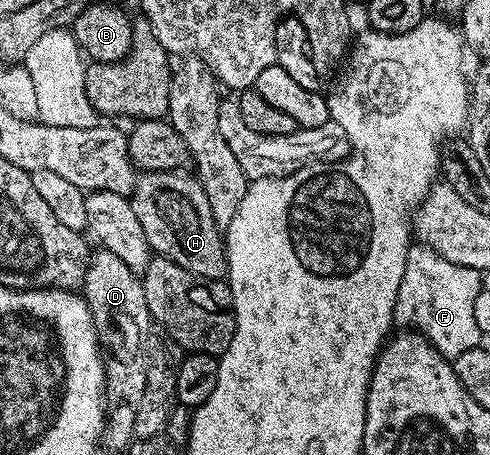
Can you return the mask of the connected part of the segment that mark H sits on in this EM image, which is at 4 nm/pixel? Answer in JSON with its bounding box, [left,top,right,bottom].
[130,172,228,280]

